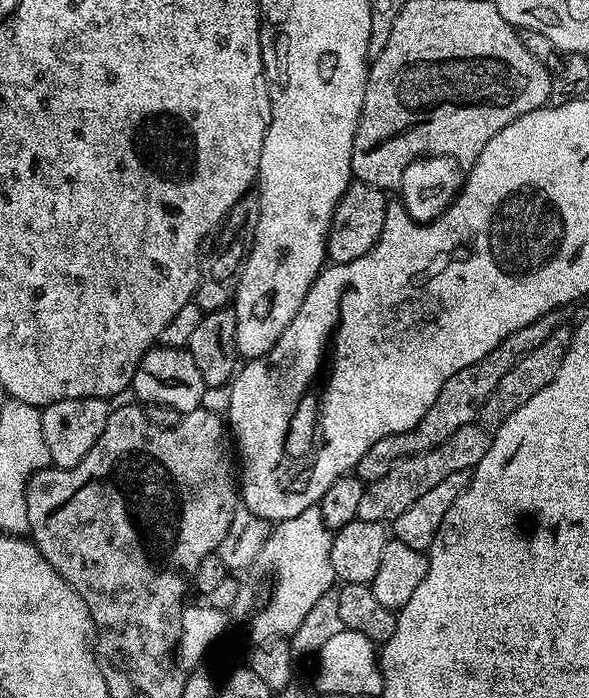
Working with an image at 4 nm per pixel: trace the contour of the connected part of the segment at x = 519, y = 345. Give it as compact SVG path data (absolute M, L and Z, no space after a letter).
M560 310L546 313L542 318L530 322L530 326L522 326L514 330L514 334L510 334L497 348L490 350L486 358L474 362L474 366L466 366L466 370L458 370L458 374L454 374L454 378L450 378L446 386L442 386L434 406L430 406L422 422L418 422L418 426L402 434L390 434L386 438L378 438L378 442L374 442L374 446L370 446L370 450L366 450L366 454L362 454L362 458L356 463L355 476L364 481L365 485L373 484L378 478L390 474L390 470L399 460L437 448L439 444L450 438L450 434L454 434L454 430L467 424L477 423L482 406L490 398L490 394L494 394L498 382L502 382L502 378L506 378L506 374L510 374L510 370L514 370L517 362L526 354L530 354L530 350L538 350L538 346L542 346L542 342L546 342L546 338L550 338L550 334L554 334L554 330L565 323L564 314Z

